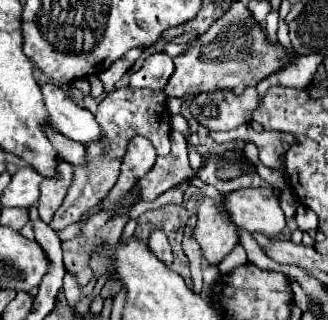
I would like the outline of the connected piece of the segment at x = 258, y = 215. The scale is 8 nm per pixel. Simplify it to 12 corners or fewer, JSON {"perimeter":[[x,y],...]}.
{"perimeter":[[273,189],[229,193],[231,219],[277,237],[285,215]]}

